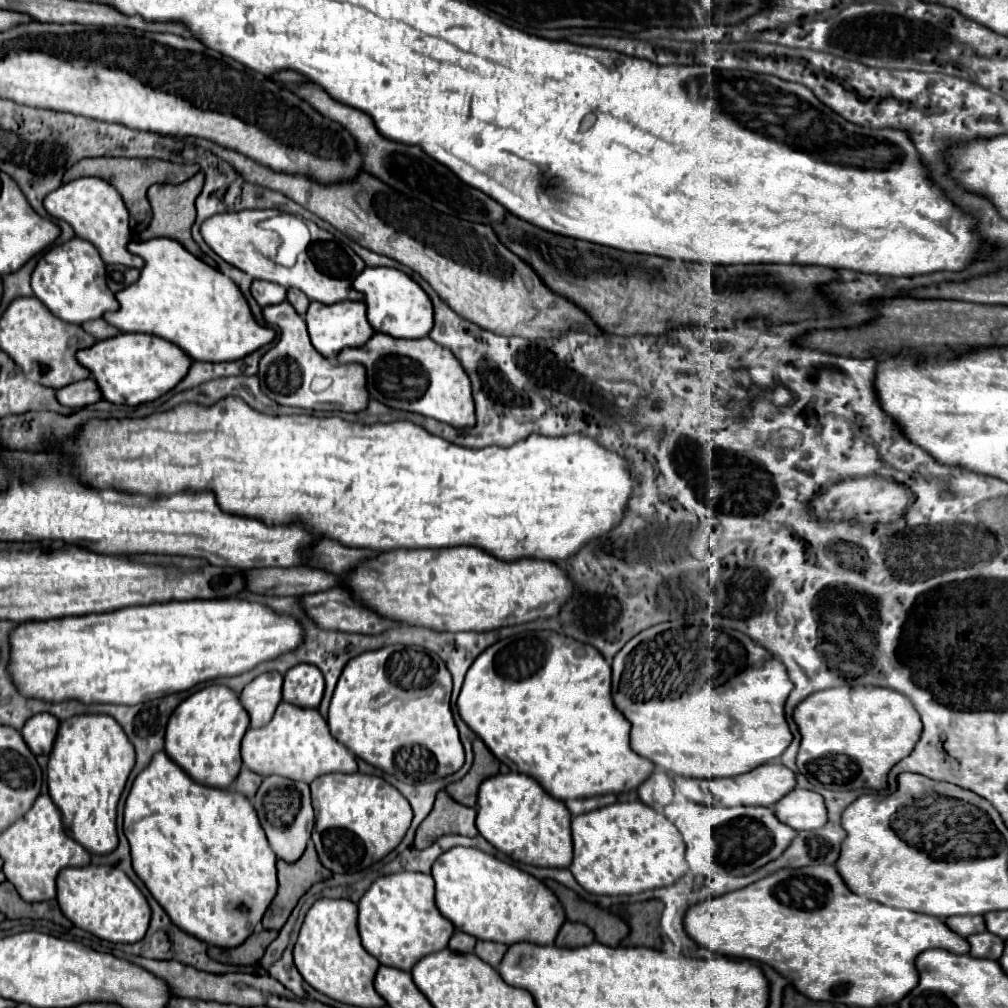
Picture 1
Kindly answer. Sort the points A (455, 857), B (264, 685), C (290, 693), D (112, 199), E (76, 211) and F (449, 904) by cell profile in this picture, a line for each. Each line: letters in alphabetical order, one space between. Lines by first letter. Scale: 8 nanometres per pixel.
A F
B
C
D E

